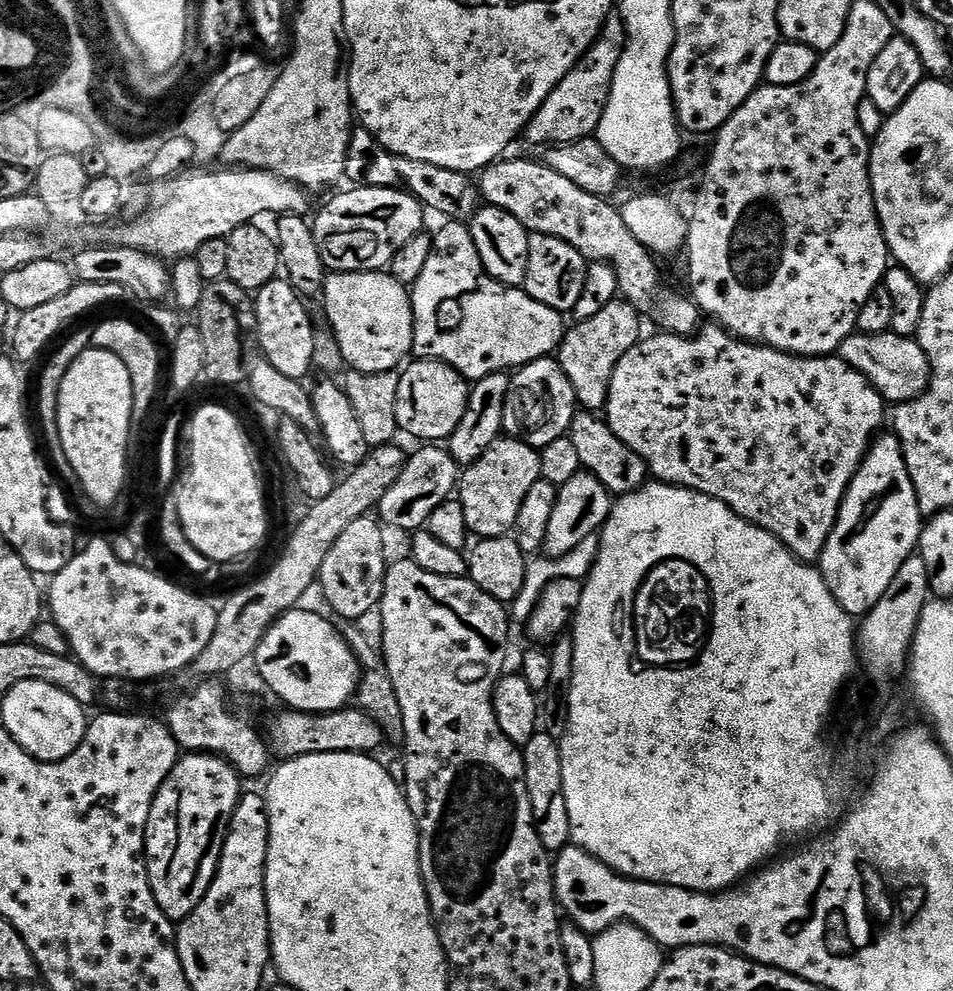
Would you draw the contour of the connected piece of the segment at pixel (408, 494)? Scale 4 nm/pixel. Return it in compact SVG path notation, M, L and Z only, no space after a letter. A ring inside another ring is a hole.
M420 446L416 453L409 455L404 461L402 474L398 474L398 482L386 490L382 502L378 505L378 516L389 529L397 528L400 532L415 534L425 527L434 514L434 509L442 506L457 491L458 465L444 446Z

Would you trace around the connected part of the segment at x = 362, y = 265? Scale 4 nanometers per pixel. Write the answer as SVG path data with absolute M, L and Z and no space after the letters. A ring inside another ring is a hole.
M358 188L337 191L332 201L311 221L314 241L329 273L378 272L387 269L394 254L425 231L424 205L407 190L395 188Z

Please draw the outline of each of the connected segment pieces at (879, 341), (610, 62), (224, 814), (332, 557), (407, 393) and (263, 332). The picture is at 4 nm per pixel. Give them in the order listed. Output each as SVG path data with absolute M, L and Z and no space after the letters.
M891 330L882 334L855 331L850 338L842 342L838 355L854 370L862 373L885 401L892 403L893 400L893 405L907 404L908 401L918 398L928 386L928 359L920 343L913 337L899 336Z
M614 8L607 16L600 36L592 44L590 51L554 88L532 116L524 131L524 140L529 147L549 148L554 145L570 144L595 135L598 122L605 113L606 102L609 101L614 71L617 70L618 61L624 53L626 40L624 20L621 18L619 9Z
M194 752L181 755L174 770L162 782L144 831L144 861L148 867L148 885L166 918L173 922L185 920L202 902L206 890L216 873L216 867L222 854L224 836L228 824L232 821L234 810L242 795L242 777L226 760L206 752Z
M371 515L359 516L330 546L330 554L322 561L318 588L324 591L324 600L348 622L360 622L363 616L377 611L384 593L384 579L388 573L389 557L384 557L384 532L379 519Z
M413 359L400 372L396 407L397 429L403 435L405 432L406 435L420 440L416 442L446 442L454 434L454 430L458 430L462 414L466 414L469 391L469 381L446 362Z
M277 278L262 286L255 293L256 321L258 322L258 345L263 359L270 362L286 378L303 381L304 375L313 371L314 330L312 312L307 308L300 293L290 285L287 279Z

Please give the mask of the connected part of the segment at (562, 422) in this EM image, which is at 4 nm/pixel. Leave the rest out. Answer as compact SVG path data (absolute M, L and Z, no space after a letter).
M545 358L525 364L512 376L504 407L504 432L511 439L529 444L531 448L545 448L550 442L567 436L570 422L578 411L574 386L560 369L559 359Z

